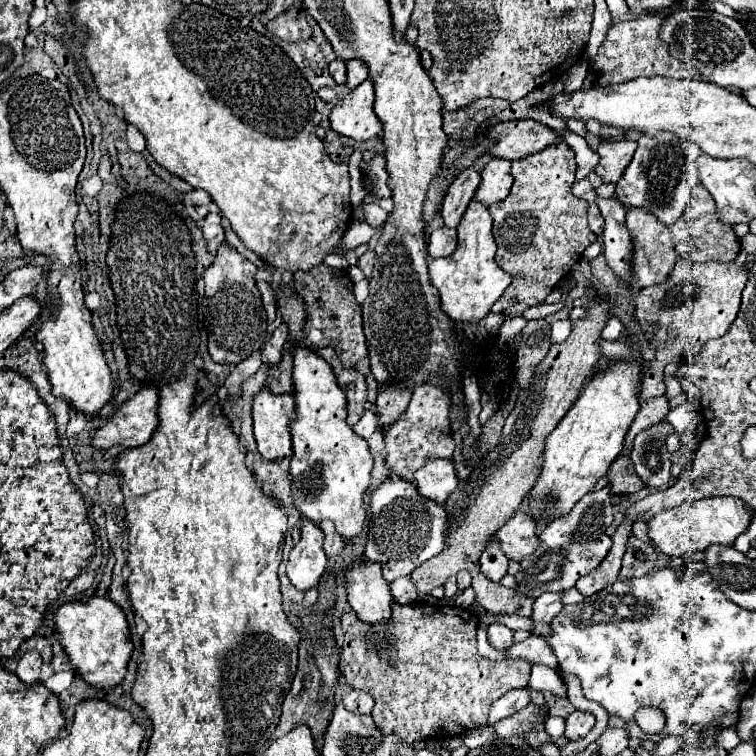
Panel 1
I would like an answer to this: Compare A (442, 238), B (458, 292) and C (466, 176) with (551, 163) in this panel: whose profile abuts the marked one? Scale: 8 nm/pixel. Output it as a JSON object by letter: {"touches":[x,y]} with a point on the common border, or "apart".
{"A":"apart","B":{"touches":[496,250]},"C":"apart"}

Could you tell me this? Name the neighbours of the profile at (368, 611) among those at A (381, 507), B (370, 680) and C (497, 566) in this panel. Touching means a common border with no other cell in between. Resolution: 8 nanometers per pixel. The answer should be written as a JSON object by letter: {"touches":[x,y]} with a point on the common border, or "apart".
{"A":{"touches":[380,567]},"B":{"touches":[377,623]},"C":"apart"}

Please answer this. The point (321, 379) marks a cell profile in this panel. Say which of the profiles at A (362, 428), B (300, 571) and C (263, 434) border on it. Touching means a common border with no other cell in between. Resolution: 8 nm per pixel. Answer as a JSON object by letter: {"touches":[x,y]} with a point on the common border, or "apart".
{"A":{"touches":[357,434]},"B":{"touches":[310,520]},"C":{"touches":[290,425]}}

